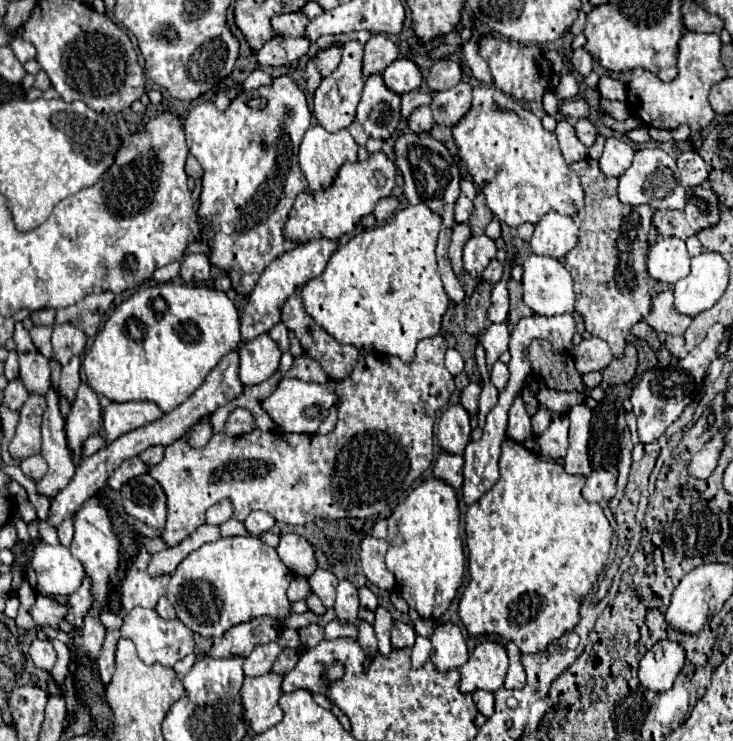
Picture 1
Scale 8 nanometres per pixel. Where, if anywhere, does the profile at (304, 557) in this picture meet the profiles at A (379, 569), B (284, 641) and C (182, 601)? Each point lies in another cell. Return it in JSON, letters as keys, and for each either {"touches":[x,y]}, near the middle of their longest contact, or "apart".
{"A":"apart","B":"apart","C":{"touches":[282,562]}}

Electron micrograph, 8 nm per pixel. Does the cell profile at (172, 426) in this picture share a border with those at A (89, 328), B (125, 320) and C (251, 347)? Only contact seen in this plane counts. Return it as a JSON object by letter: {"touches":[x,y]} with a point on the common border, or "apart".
{"A":"apart","B":{"touches":[202,382]},"C":{"touches":[238,367]}}

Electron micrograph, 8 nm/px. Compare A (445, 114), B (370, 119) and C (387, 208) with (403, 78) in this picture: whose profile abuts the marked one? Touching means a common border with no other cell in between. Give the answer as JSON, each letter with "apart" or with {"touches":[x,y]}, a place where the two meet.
{"A":"apart","B":{"touches":[388,87]},"C":"apart"}

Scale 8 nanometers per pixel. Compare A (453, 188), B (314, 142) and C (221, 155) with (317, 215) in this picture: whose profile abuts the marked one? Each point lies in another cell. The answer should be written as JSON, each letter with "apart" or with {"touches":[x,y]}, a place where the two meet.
{"A":{"touches":[397,168]},"B":{"touches":[333,177]},"C":{"touches":[287,217]}}

